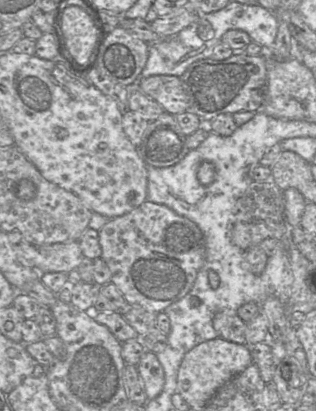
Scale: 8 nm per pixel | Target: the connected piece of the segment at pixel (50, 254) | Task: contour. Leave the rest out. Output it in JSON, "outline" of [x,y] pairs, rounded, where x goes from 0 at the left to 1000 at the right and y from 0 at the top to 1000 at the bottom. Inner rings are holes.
{"outline":[[[247,586],[136,596],[117,606],[111,652],[127,664],[241,657],[263,628]]]}

